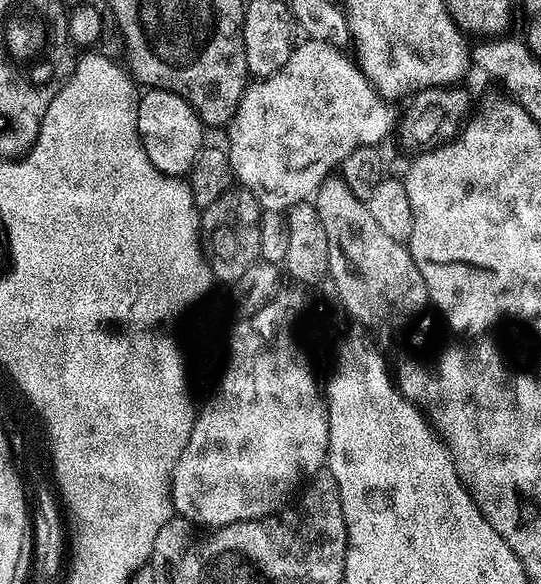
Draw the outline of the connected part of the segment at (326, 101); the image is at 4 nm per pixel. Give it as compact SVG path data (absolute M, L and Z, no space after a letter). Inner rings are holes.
M305 39L298 42L293 48L291 57L287 61L284 69L277 71L274 75L268 75L266 79L257 79L250 82L245 88L243 97L239 101L237 111L233 118L227 124L227 132L229 131L229 145L227 144L227 152L230 161L230 169L232 178L244 190L249 191L259 201L259 205L265 211L288 212L289 209L297 203L304 203L312 200L316 196L319 185L323 180L330 178L340 168L341 163L347 157L351 157L351 153L355 153L358 147L376 148L380 139L390 138L391 132L395 127L395 111L393 111L388 102L382 99L377 91L365 79L360 68L352 58L345 56L346 52L340 47L332 47L323 41L315 41L314 39Z

